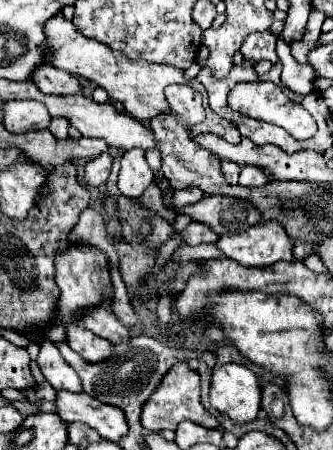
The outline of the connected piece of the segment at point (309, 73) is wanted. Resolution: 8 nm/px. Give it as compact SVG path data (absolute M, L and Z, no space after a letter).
M277 36L277 54L279 54L279 60L283 62L281 80L285 84L289 84L289 88L293 92L299 92L299 94L313 92L315 90L313 82L317 78L315 70L309 64L299 64L291 56L291 48L289 48L289 44L285 44L285 40L281 40L281 36Z

